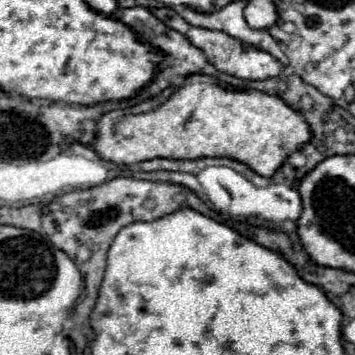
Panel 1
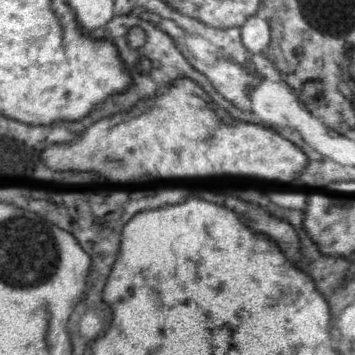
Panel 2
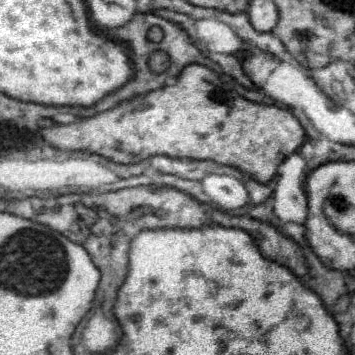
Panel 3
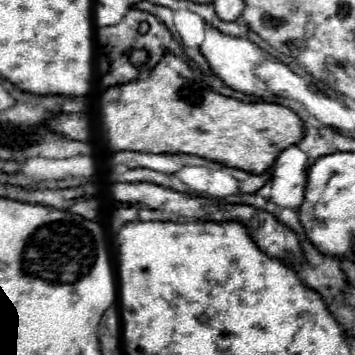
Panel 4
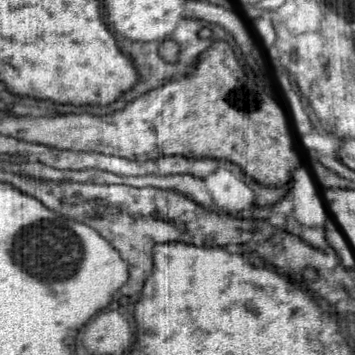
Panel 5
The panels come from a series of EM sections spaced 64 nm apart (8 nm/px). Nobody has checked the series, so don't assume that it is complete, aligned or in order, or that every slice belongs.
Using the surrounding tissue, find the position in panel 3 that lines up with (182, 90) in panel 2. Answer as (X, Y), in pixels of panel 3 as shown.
(195, 81)

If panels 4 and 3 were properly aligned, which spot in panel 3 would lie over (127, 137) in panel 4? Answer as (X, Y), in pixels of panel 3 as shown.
(159, 139)

